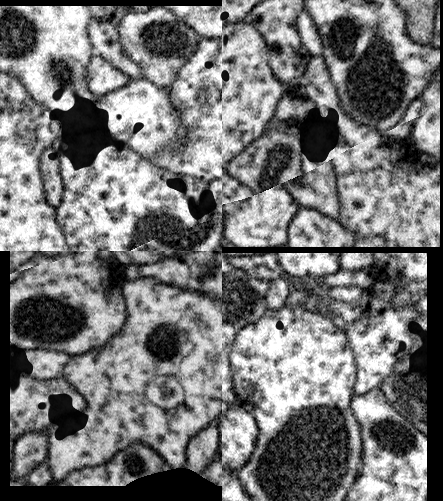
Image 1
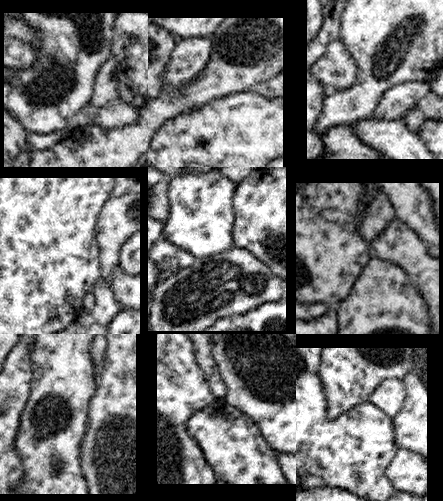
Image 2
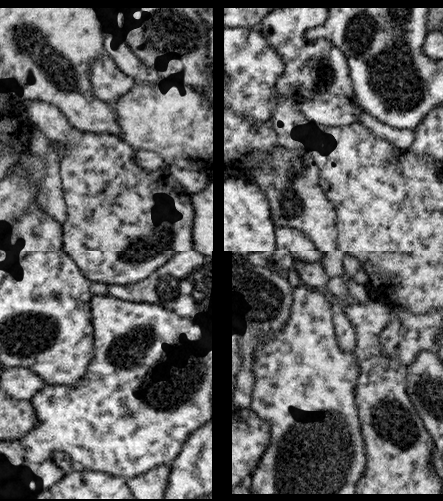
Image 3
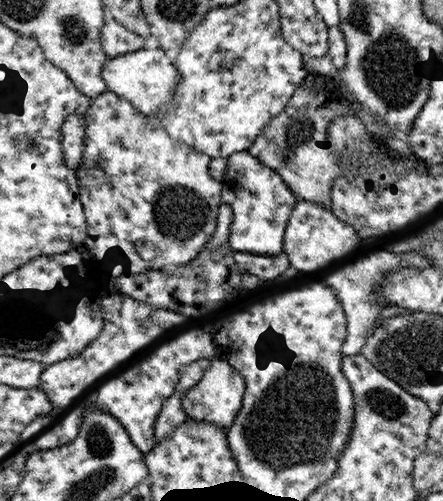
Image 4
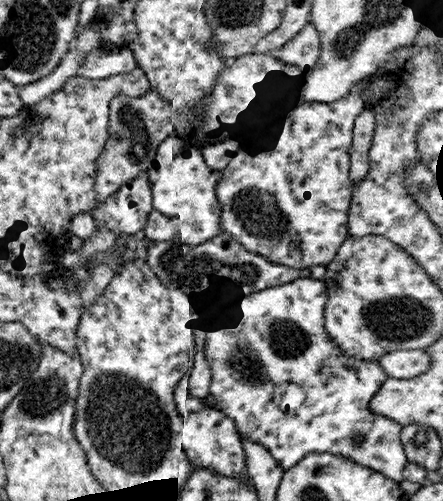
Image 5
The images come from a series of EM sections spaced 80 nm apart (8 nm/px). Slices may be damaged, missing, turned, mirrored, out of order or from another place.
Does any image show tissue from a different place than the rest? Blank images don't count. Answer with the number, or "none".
none

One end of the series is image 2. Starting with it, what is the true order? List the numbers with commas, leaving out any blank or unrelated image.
2, 3, 5, 1, 4

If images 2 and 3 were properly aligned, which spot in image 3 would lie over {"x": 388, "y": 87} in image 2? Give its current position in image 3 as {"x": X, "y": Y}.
{"x": 56, "y": 102}

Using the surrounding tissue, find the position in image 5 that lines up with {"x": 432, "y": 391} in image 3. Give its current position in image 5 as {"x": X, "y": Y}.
{"x": 9, "y": 361}

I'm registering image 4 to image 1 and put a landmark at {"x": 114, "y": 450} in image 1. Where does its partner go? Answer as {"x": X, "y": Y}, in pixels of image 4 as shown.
{"x": 76, "y": 430}

